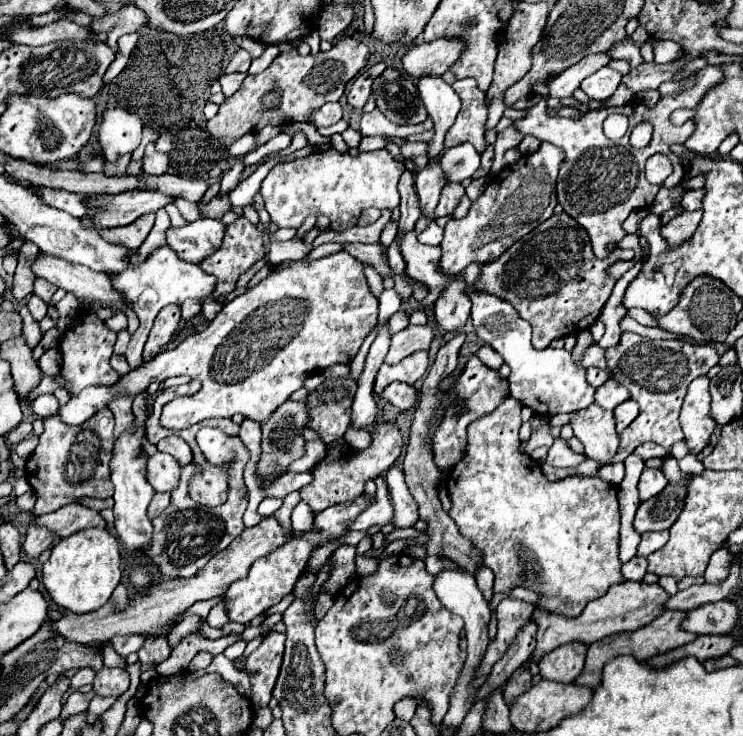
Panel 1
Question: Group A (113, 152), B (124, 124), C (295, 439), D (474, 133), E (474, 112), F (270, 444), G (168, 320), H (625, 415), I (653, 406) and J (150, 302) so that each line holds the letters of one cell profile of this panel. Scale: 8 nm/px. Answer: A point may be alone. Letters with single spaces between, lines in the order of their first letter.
A B
C F
D E
G
H
I
J

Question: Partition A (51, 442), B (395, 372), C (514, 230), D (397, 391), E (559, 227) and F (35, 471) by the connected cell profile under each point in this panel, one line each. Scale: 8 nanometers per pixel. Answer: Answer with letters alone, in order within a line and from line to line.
A F
B
C
D
E

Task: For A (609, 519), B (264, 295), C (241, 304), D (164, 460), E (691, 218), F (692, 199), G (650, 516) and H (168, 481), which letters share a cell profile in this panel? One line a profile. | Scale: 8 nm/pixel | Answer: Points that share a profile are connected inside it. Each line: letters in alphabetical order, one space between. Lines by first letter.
A
B C
D H
E
F
G

